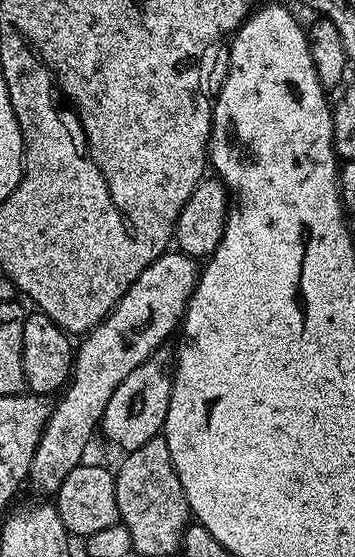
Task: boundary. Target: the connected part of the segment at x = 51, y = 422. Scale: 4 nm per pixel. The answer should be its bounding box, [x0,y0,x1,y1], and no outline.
[30,252,200,496]

